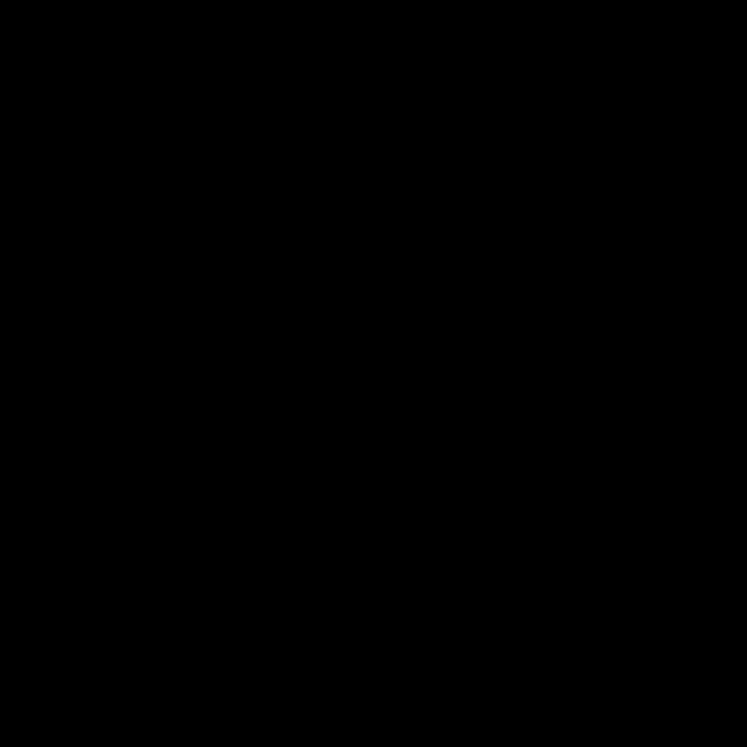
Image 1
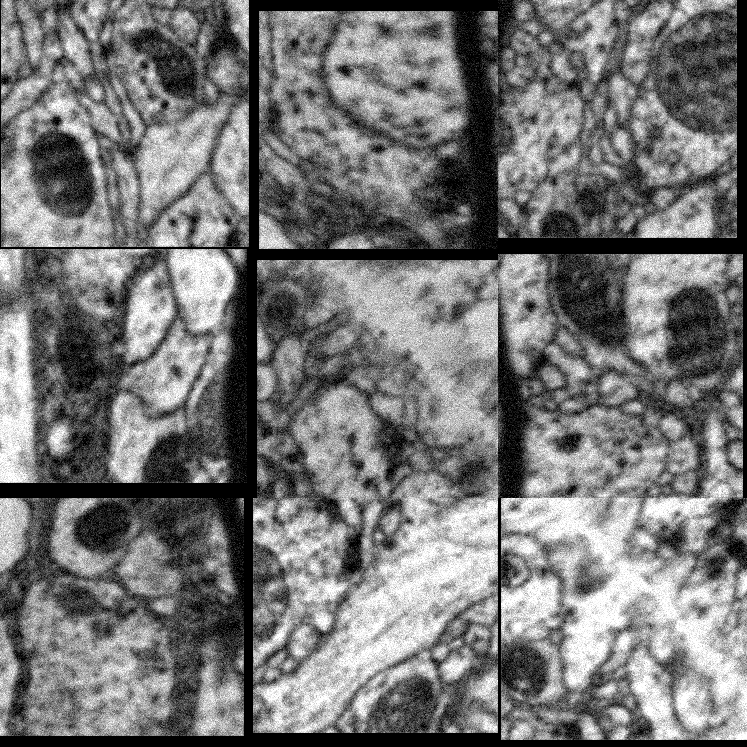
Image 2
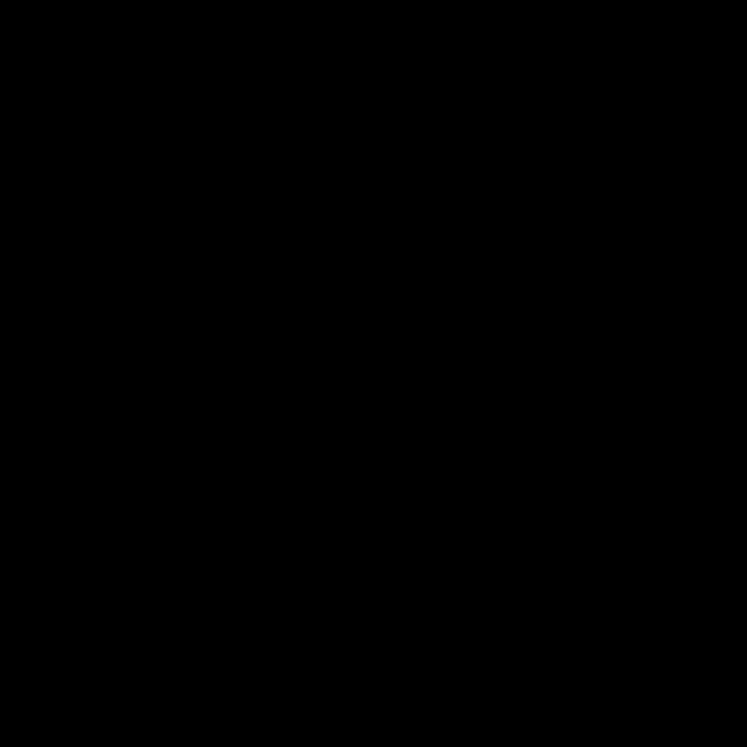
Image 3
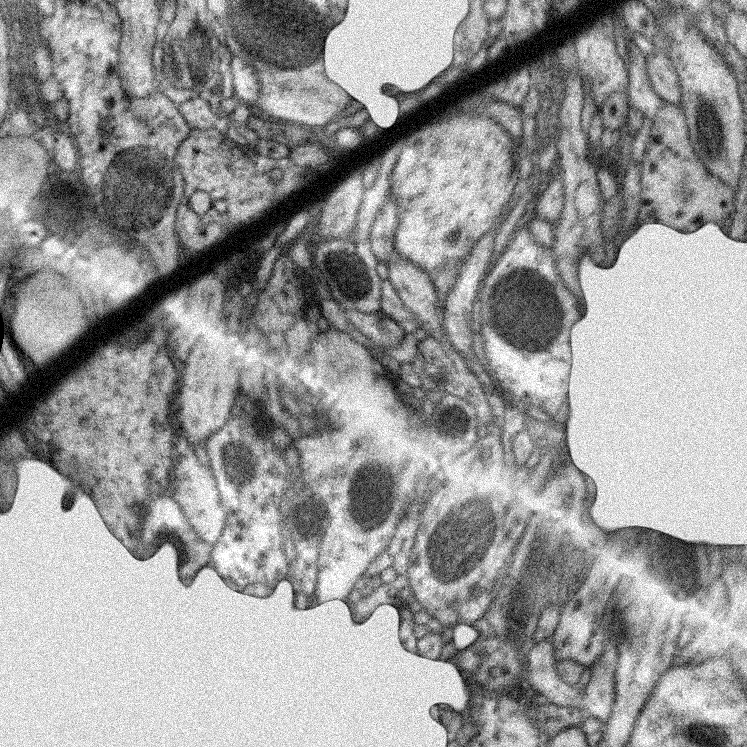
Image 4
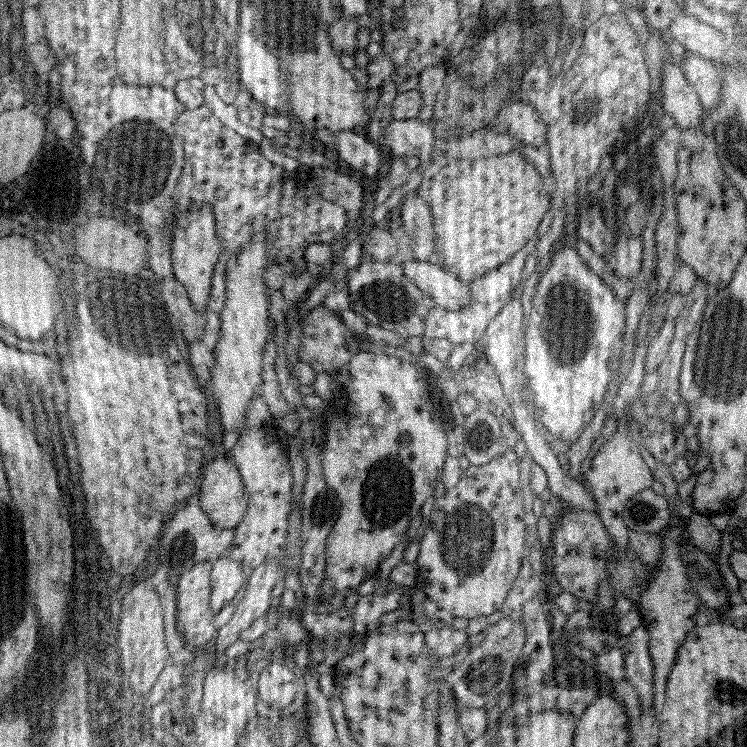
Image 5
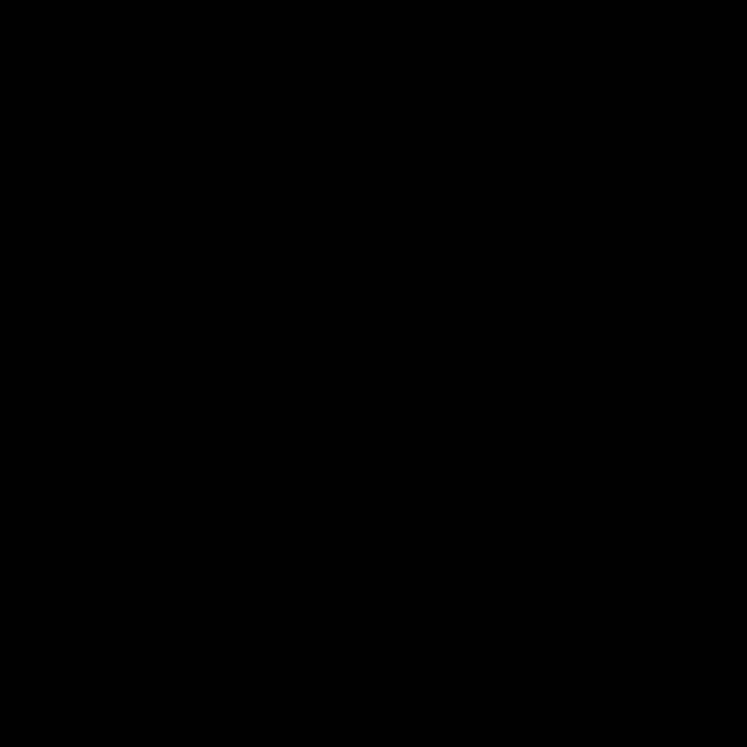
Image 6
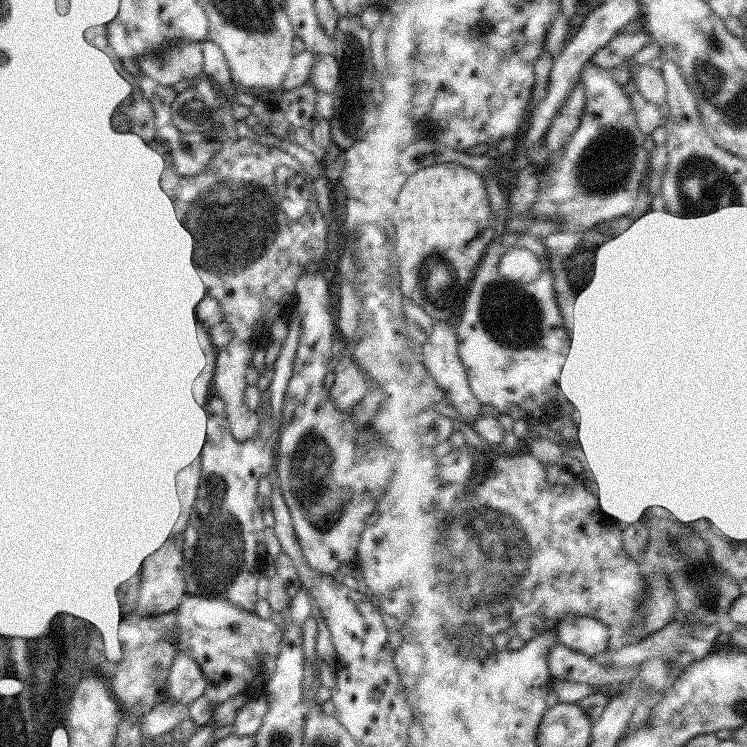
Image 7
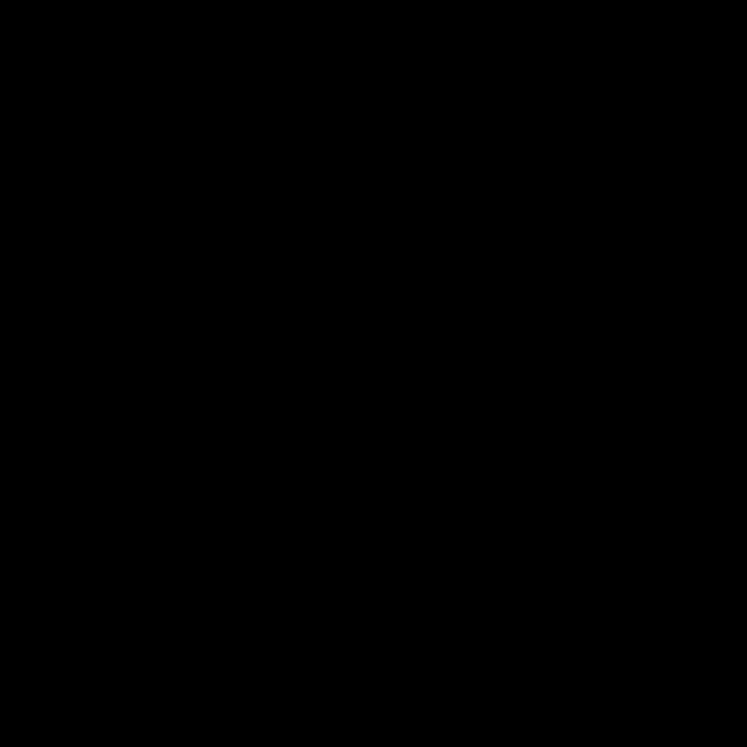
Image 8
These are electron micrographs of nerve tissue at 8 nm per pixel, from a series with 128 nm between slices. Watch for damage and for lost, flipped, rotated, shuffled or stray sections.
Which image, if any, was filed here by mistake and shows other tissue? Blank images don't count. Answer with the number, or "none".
none

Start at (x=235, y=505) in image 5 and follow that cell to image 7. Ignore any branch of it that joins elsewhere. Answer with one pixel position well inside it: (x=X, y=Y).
(x=163, y=576)

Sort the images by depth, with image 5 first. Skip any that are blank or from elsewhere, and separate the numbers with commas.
5, 4, 7, 2

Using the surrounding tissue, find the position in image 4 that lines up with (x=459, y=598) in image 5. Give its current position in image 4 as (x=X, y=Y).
(x=451, y=598)

